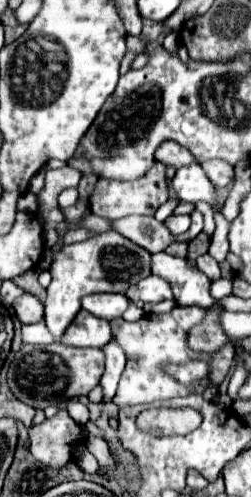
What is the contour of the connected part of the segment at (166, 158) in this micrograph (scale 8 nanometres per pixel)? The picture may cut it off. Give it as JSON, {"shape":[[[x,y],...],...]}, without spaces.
{"shape":[[[163,143],[163,147],[159,147],[159,151],[155,153],[155,159],[161,161],[165,167],[175,169],[195,163],[195,157],[185,147],[179,147],[179,143]]]}

